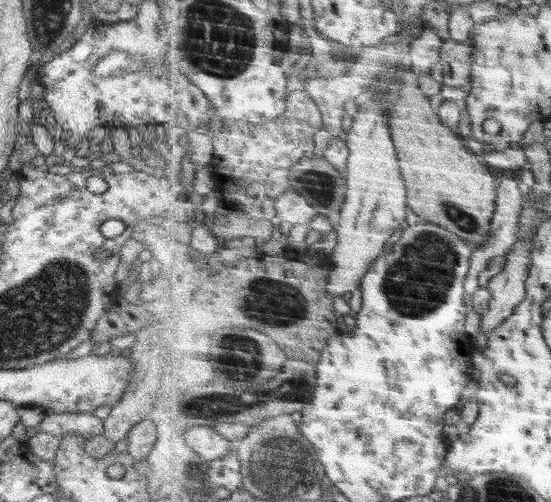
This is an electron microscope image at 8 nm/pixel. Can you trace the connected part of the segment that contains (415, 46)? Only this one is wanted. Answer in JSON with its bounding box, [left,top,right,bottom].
[409,28,446,75]

